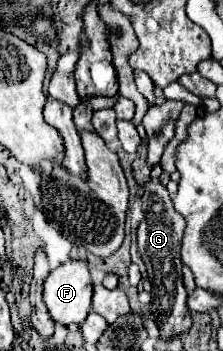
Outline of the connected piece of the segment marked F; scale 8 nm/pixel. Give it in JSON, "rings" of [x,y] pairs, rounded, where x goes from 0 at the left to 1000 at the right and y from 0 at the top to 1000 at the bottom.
{"rings":[[[305,744],[251,761],[197,801],[197,863],[242,920],[368,926],[404,886],[413,806],[377,744]]]}

